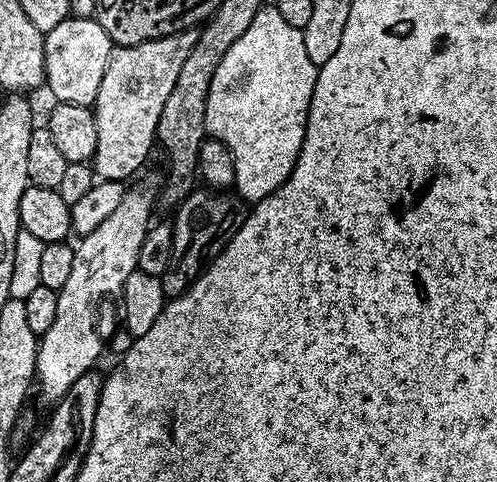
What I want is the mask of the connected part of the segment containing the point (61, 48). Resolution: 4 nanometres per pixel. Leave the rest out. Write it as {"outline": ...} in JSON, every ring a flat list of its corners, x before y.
{"outline":[[70,17,64,19,55,29,44,32,45,36,45,83,52,97,58,103,83,105,92,107,99,97,99,84,103,81,103,73,107,69,109,54,113,52,115,44,109,40,103,25,97,23,96,18,78,19]]}

